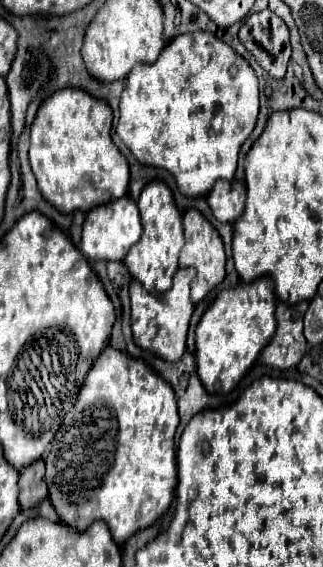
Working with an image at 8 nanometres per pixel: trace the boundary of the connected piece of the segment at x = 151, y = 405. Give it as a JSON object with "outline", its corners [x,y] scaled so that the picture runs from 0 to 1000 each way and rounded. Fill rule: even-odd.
{"outline":[[[328,610],[279,649],[260,681],[229,713],[223,734],[204,734],[167,769],[142,804],[142,854],[155,885],[192,924],[229,935],[272,935],[285,921],[322,917],[353,942],[353,956],[384,959],[409,942],[471,928],[526,896],[545,864],[545,783],[551,723],[539,688],[440,635]]]}

